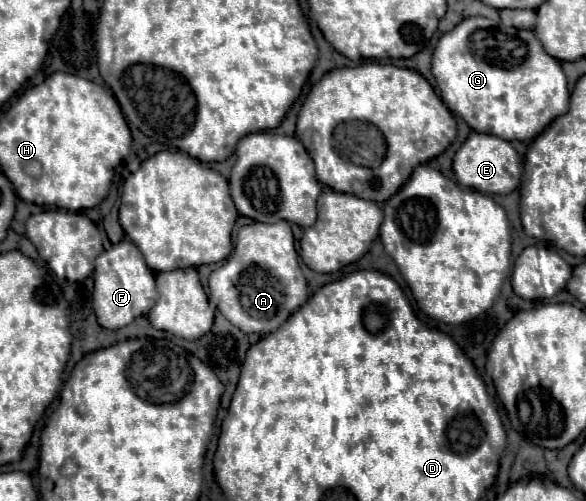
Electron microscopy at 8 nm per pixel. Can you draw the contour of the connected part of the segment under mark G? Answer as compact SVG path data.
M467 17L453 31L445 33L435 47L431 71L441 91L441 99L451 113L463 117L473 131L497 135L505 141L531 141L555 117L569 111L569 87L561 61L545 53L533 31L509 29L487 17Z

